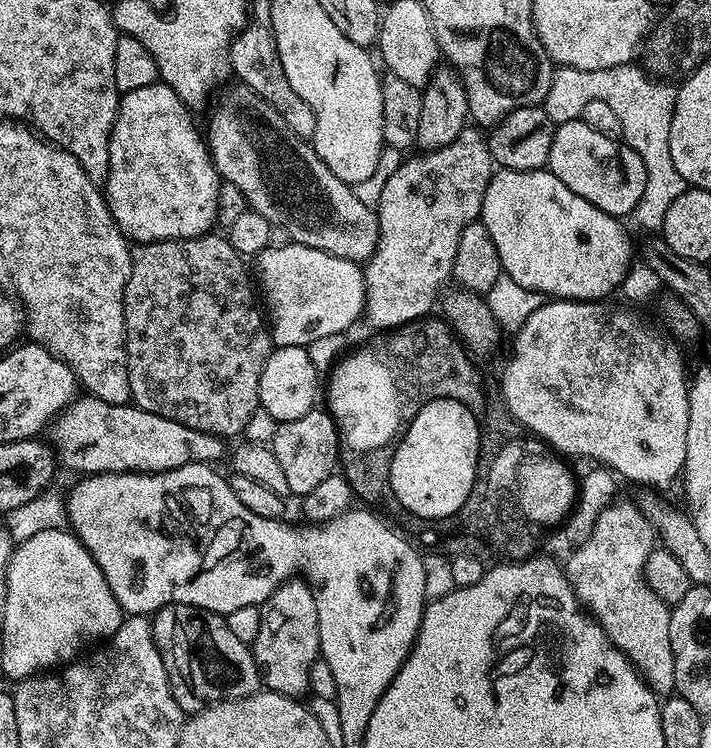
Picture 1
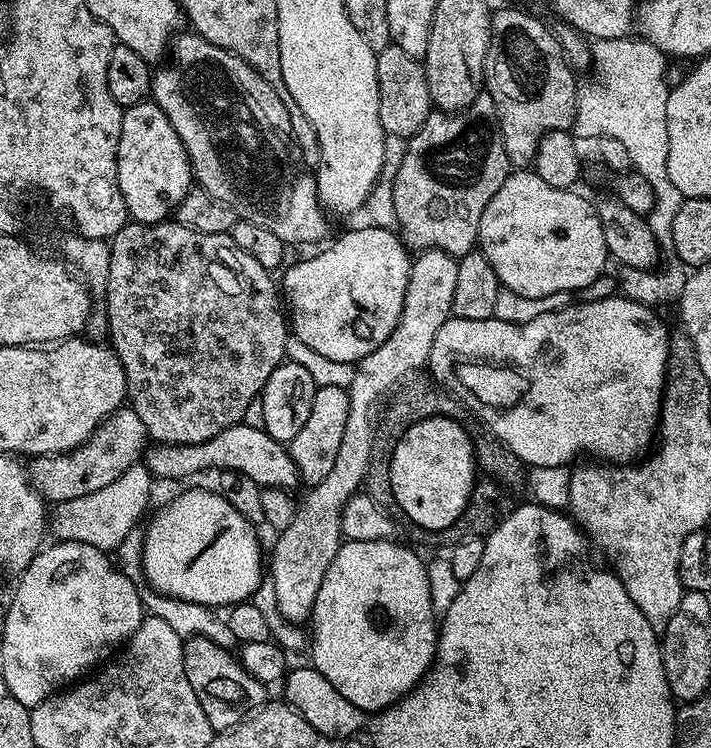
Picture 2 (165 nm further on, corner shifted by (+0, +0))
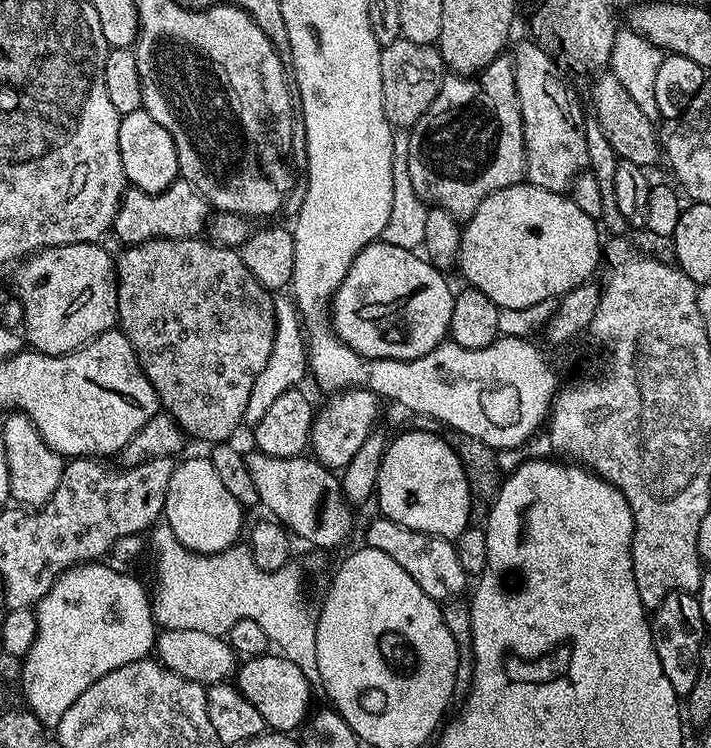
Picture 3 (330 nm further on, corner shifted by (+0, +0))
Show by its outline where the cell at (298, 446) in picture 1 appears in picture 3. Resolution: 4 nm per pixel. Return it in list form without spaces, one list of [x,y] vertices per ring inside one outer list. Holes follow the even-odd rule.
[[[346,388],[337,392],[324,409],[315,413],[312,421],[312,438],[310,441],[311,455],[326,468],[333,470],[344,469],[362,450],[362,442],[370,438],[370,434],[377,431],[376,419],[380,416],[381,397],[368,388]]]

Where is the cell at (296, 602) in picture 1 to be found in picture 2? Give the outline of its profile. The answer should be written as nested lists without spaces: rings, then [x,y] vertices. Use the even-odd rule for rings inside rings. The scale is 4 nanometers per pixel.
[[[427,248],[417,256],[411,261],[404,310],[396,331],[390,334],[384,344],[356,364],[354,382],[350,382],[346,390],[350,414],[346,418],[342,443],[338,446],[338,458],[334,458],[334,470],[330,470],[330,474],[326,474],[322,482],[307,489],[304,501],[299,501],[294,522],[290,522],[290,526],[275,537],[277,540],[272,548],[270,582],[274,586],[278,610],[290,621],[304,622],[311,617],[318,590],[322,590],[326,570],[338,554],[342,543],[340,528],[343,508],[350,497],[361,491],[368,475],[384,388],[395,389],[396,380],[408,378],[403,376],[410,375],[416,364],[423,365],[427,361],[438,330],[442,330],[442,326],[452,315],[454,286],[458,283],[457,257],[443,252],[441,248]]]

